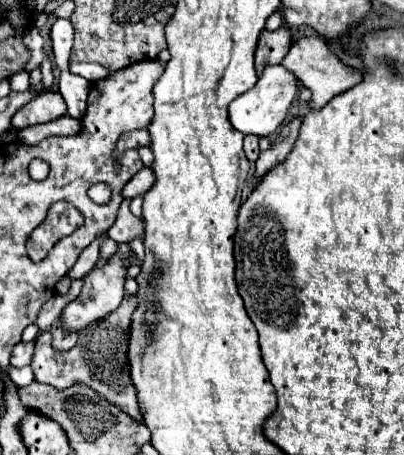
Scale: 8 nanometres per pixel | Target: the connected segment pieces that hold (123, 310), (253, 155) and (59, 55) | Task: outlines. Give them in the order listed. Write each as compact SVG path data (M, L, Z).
M136 295L126 297L122 305L116 311L112 311L106 319L100 319L98 323L86 327L86 331L82 329L82 333L78 333L78 343L68 353L54 353L50 345L52 343L50 331L42 331L36 339L34 357L30 363L34 377L40 383L48 383L56 389L64 389L74 383L86 383L92 389L96 389L102 397L106 397L110 403L122 407L122 411L126 411L130 417L142 421L138 401L136 401L136 389L132 385L128 363L126 363L130 315L136 309L136 305L138 305Z
M246 135L244 137L244 152L246 157L250 159L250 161L256 161L258 159L258 137L254 137L254 135Z
M56 19L56 23L52 25L50 37L52 37L52 49L54 49L54 63L60 69L66 69L70 61L72 41L74 41L74 27L70 19Z

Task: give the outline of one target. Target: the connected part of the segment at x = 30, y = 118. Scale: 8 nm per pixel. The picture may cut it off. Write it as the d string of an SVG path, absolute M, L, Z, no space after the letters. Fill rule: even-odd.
M46 91L46 93L40 93L30 103L26 103L26 107L16 111L16 115L12 119L12 127L24 129L28 125L54 121L54 119L58 119L62 115L66 115L64 97L60 93L56 93L56 91Z

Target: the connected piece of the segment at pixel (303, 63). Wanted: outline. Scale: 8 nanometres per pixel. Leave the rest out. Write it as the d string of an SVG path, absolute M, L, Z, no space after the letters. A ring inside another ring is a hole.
M308 35L308 37L296 39L296 41L292 43L288 55L284 57L282 65L284 65L288 71L292 71L304 87L308 87L308 89L312 91L312 99L310 99L312 109L324 107L324 105L328 103L328 99L332 99L334 95L338 95L338 93L342 93L342 91L346 91L346 89L350 89L350 87L354 87L354 85L362 79L362 75L360 75L356 69L344 65L344 63L328 49L326 41L324 41L320 35Z

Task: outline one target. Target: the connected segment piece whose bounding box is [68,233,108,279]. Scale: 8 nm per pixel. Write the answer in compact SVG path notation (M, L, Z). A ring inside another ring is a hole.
M100 233L92 243L90 243L90 247L86 247L82 253L80 253L80 257L78 257L78 261L74 263L74 267L70 269L70 273L68 273L68 277L70 279L76 279L76 277L84 277L88 271L92 271L94 267L96 267L96 263L98 263L98 251L100 251L100 243L104 241L104 239L108 239L108 233Z

